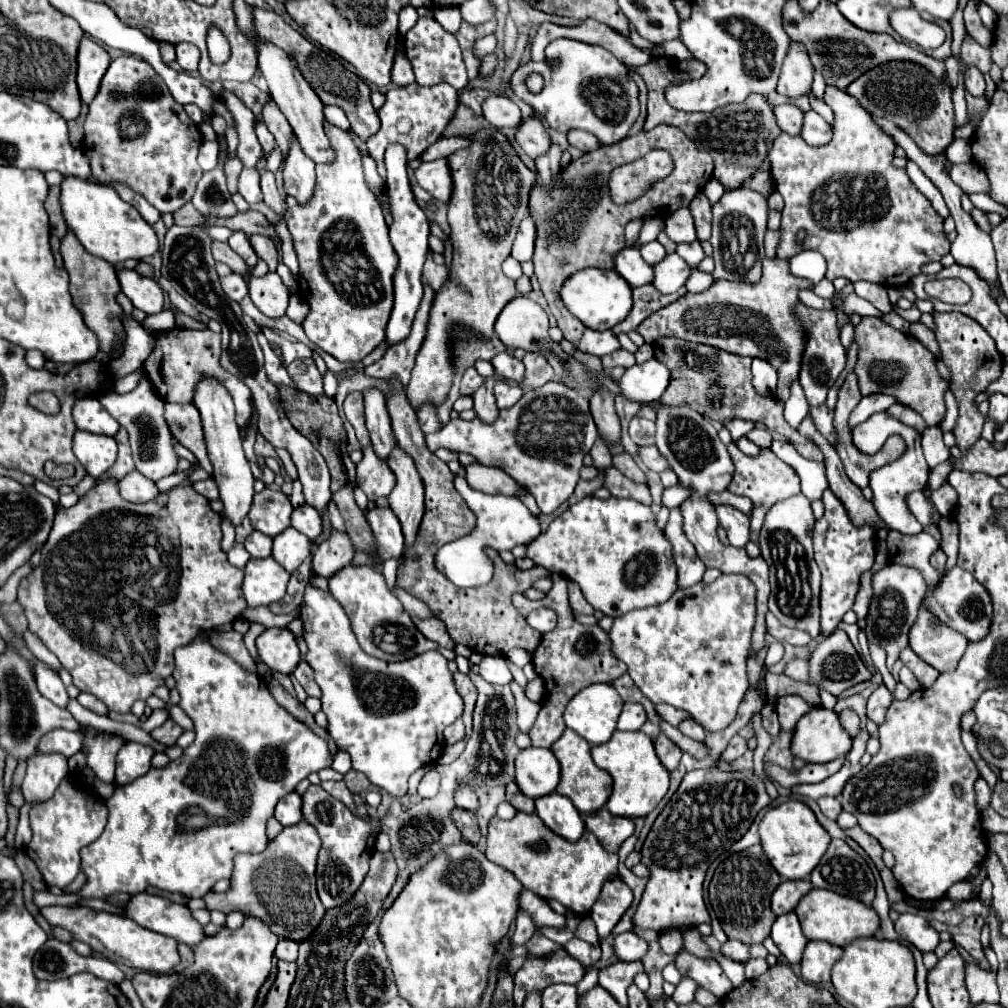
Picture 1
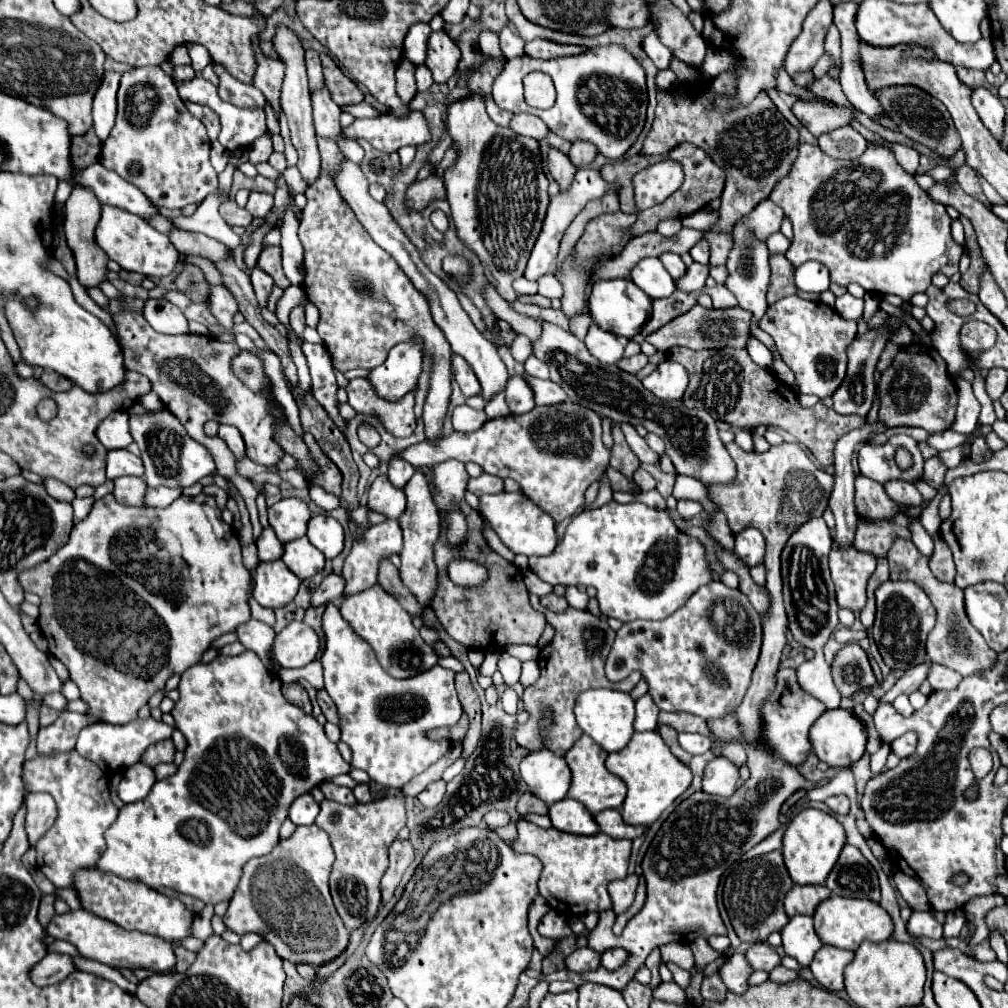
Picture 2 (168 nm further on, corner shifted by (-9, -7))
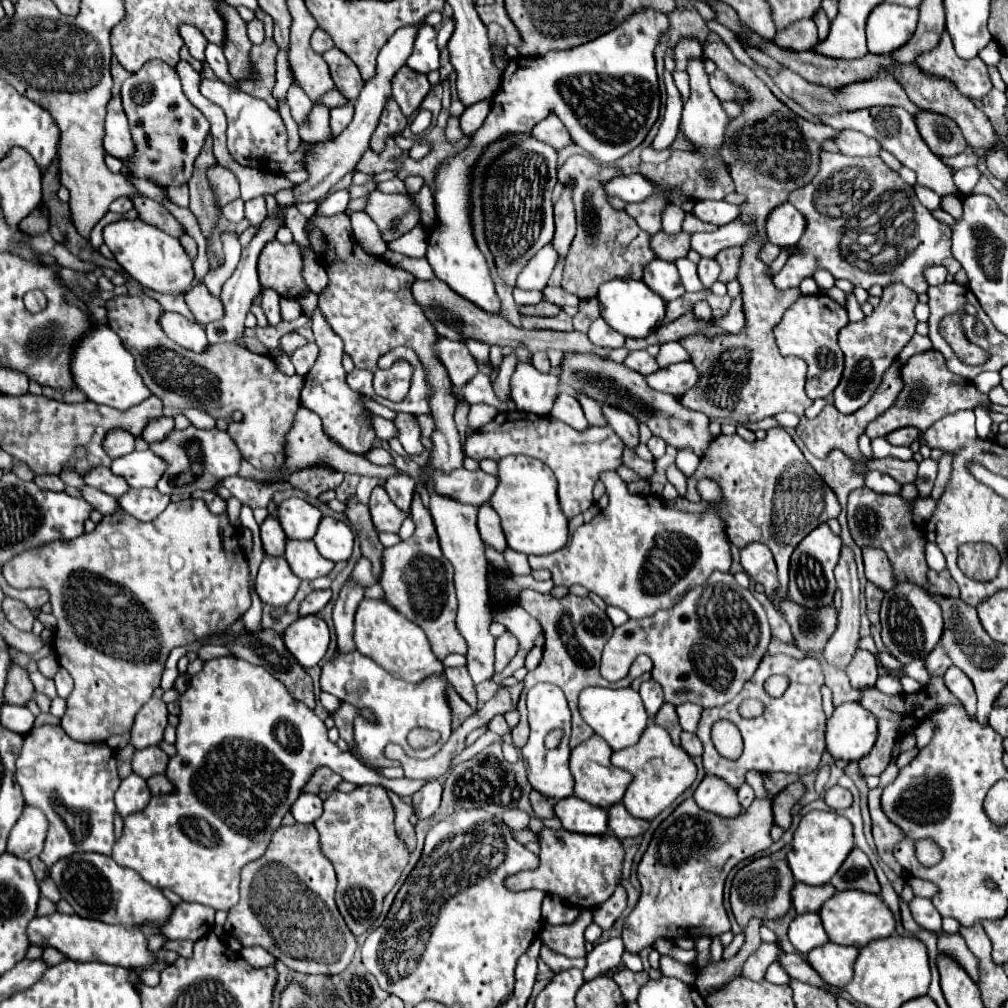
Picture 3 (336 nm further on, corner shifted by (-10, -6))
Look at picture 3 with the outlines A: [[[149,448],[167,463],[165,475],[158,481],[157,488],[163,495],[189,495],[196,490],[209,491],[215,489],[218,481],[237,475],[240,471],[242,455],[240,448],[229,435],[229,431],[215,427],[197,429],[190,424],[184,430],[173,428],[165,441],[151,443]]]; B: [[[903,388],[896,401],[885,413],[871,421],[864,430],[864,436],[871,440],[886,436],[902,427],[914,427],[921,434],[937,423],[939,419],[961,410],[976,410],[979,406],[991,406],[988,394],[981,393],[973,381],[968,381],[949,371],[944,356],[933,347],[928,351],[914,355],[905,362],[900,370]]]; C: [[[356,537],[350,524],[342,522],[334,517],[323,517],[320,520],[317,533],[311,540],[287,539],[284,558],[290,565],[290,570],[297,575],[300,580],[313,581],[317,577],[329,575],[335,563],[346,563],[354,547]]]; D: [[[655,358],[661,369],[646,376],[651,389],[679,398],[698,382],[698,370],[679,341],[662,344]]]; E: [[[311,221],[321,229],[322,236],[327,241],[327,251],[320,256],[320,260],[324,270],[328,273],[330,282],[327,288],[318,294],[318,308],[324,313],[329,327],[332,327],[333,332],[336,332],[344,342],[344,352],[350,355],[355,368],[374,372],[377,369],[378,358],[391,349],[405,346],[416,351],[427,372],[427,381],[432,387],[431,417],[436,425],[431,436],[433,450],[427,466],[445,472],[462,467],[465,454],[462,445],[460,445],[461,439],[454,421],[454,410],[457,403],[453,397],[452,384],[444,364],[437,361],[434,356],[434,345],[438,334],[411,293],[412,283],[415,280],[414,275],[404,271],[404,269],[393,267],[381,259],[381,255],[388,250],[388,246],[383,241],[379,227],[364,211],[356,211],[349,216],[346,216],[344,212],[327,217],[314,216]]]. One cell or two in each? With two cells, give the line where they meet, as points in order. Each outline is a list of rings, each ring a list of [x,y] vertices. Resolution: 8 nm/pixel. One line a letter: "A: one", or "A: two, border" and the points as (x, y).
A: one
B: one
C: two, border (311, 539), (317, 550), (334, 563)
D: two, border (688, 360), (674, 362), (661, 368)
E: two, border (349, 216), (353, 238), (365, 251), (380, 256)

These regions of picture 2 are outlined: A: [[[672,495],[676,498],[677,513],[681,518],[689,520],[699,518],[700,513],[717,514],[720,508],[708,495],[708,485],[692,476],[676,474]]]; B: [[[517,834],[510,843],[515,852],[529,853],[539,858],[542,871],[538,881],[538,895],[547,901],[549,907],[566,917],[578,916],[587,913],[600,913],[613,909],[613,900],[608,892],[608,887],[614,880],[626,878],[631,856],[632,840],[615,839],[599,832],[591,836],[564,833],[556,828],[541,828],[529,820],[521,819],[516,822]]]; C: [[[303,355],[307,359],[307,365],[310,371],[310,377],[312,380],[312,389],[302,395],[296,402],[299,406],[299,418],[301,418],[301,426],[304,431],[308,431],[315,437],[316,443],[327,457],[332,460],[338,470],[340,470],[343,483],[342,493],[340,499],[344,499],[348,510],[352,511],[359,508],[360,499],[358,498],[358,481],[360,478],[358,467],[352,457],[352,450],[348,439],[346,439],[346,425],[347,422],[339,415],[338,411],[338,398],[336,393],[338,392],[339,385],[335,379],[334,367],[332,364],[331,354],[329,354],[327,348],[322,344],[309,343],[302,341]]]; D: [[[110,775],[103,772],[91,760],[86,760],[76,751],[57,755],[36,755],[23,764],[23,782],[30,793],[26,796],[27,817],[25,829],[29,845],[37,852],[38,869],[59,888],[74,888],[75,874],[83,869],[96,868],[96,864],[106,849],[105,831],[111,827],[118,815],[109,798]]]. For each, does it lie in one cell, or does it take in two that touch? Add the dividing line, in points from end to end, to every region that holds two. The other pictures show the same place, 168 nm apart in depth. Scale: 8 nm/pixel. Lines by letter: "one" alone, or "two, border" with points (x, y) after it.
A: two, border (678, 501), (680, 499), (694, 500), (701, 506), (702, 512)
B: one
C: two, border (312, 389), (311, 394), (316, 401), (344, 433)
D: two, border (30, 793), (45, 790), (54, 800), (57, 809), (52, 826), (34, 846)

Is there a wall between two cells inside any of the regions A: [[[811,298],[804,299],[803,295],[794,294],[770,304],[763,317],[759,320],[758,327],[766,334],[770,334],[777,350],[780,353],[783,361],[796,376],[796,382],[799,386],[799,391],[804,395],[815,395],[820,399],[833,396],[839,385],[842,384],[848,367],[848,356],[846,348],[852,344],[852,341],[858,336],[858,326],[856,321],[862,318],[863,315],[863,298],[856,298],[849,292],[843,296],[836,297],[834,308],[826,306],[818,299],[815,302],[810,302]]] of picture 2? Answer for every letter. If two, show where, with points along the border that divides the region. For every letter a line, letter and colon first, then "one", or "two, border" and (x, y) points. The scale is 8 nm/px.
A: two, border (833, 309), (845, 319), (855, 321)

